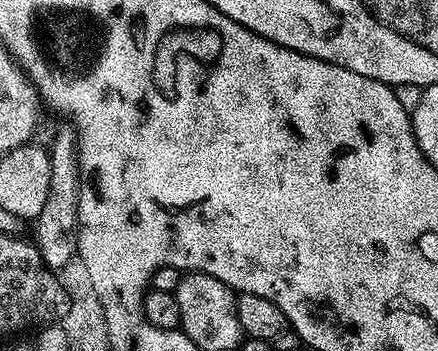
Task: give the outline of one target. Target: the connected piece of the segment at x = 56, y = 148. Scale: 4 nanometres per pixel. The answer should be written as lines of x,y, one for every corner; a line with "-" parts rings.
64,128
52,138
50,145
50,184
46,192
46,205
34,220
36,238
34,244
51,270
59,270
79,249
80,217
80,164
76,161
76,133

